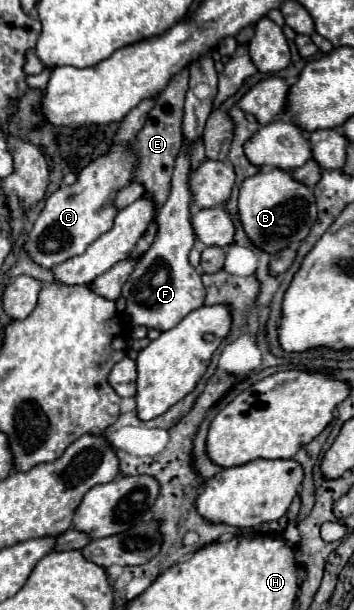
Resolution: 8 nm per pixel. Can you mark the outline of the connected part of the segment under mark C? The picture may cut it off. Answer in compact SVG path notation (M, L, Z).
M158 94L154 98L142 100L136 108L132 108L132 112L128 112L128 116L122 120L122 126L116 134L116 144L110 148L110 152L106 156L100 156L100 158L92 160L90 164L86 164L78 172L76 184L60 186L46 200L46 206L40 212L40 216L36 218L36 222L28 234L28 242L24 244L26 254L36 264L50 270L50 268L62 264L64 260L82 254L100 234L104 234L106 230L112 228L112 220L118 214L118 210L112 206L112 200L120 188L130 184L132 170L136 164L136 158L130 152L128 144L136 138L136 134L144 126L148 112L156 104L156 98L158 98Z

